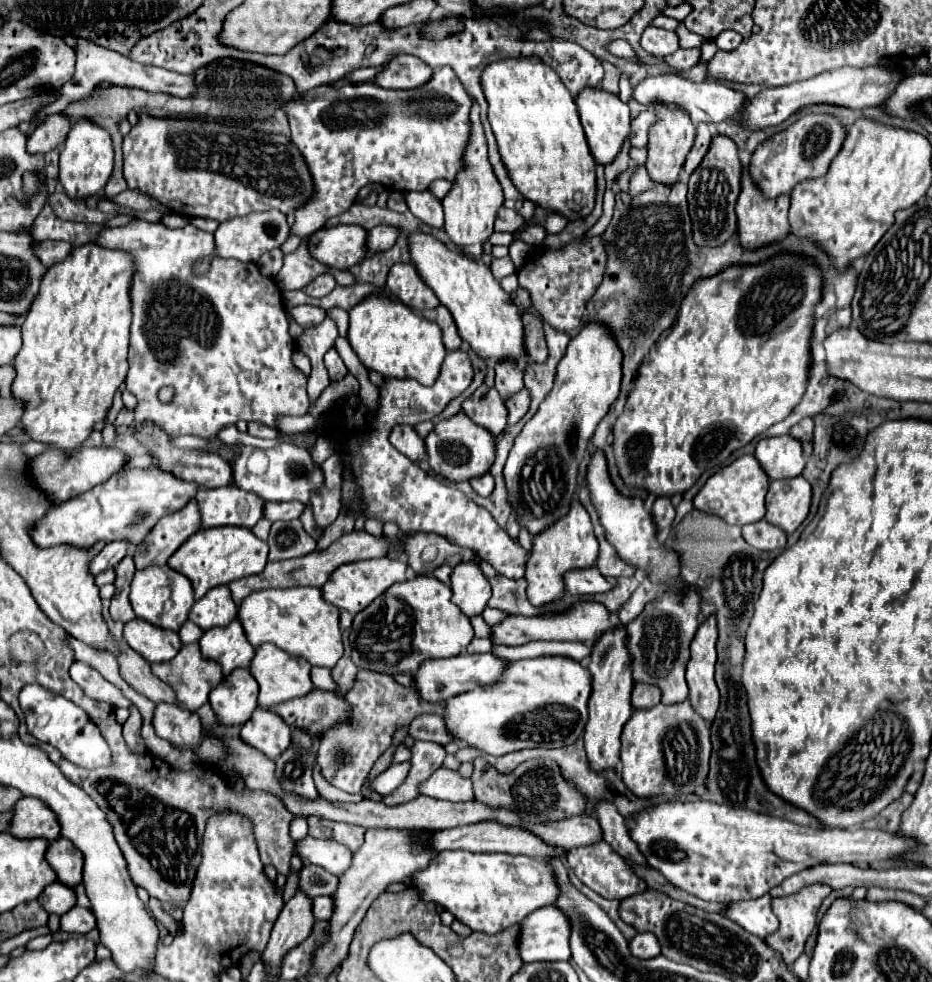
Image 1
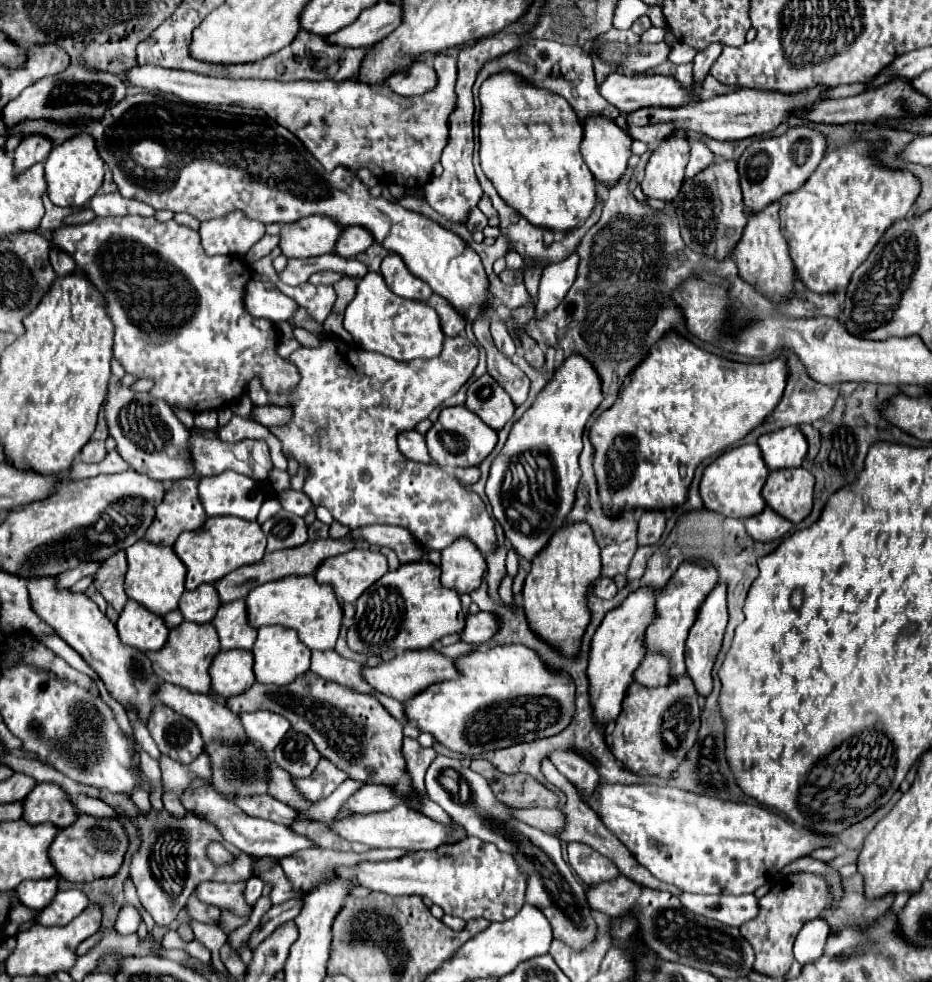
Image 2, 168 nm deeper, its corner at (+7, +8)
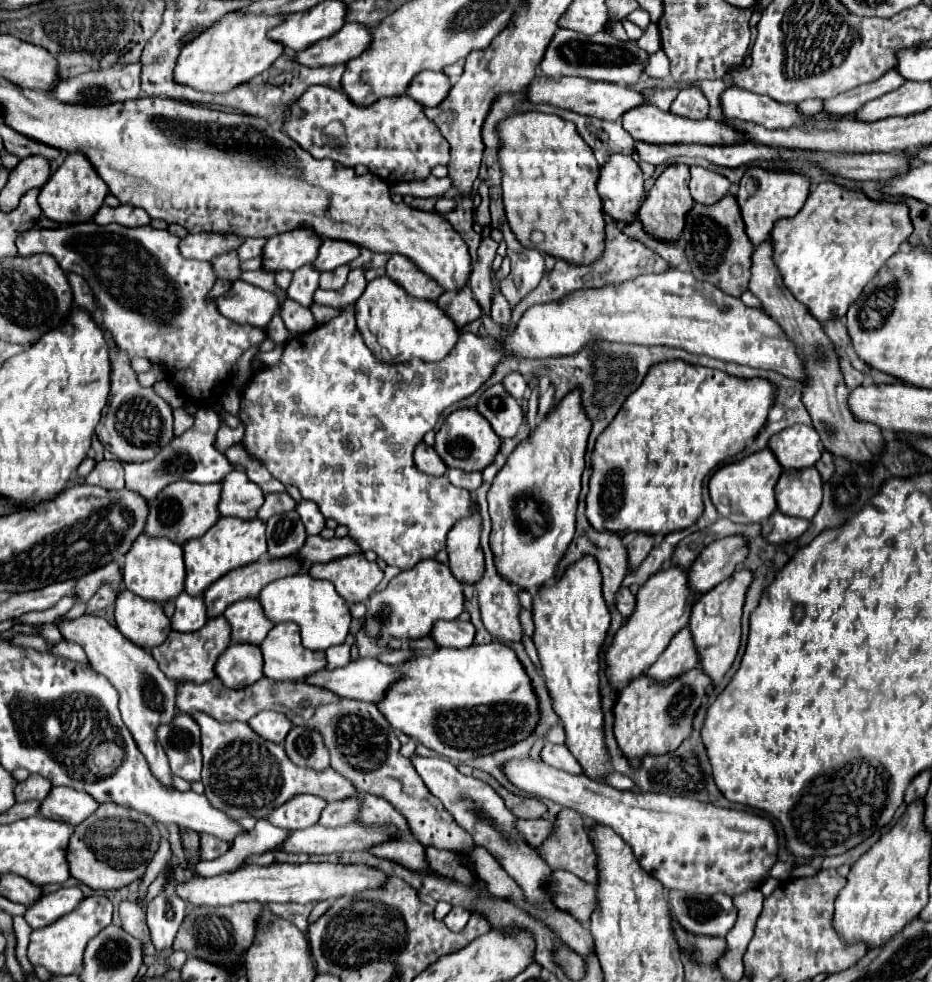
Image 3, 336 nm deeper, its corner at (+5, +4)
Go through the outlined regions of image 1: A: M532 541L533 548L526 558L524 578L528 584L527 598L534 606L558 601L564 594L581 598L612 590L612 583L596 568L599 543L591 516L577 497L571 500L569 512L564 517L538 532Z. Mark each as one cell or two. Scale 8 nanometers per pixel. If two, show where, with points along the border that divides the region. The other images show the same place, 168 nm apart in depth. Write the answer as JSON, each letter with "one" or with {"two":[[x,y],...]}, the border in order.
{"A":{"two":[[595,566],[576,568],[566,572],[562,576],[562,583],[566,593]]}}

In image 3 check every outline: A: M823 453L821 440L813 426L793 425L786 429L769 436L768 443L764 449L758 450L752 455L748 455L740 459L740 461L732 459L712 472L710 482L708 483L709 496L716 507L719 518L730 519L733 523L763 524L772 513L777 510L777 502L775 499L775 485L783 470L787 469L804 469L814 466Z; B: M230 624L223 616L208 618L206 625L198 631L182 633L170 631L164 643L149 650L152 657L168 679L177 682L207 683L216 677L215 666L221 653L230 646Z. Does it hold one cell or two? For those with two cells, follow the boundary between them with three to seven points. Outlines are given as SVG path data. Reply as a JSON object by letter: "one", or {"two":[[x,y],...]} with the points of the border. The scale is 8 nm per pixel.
{"A":{"two":[[766,447],[775,456],[775,459],[783,469]]},"B":"one"}

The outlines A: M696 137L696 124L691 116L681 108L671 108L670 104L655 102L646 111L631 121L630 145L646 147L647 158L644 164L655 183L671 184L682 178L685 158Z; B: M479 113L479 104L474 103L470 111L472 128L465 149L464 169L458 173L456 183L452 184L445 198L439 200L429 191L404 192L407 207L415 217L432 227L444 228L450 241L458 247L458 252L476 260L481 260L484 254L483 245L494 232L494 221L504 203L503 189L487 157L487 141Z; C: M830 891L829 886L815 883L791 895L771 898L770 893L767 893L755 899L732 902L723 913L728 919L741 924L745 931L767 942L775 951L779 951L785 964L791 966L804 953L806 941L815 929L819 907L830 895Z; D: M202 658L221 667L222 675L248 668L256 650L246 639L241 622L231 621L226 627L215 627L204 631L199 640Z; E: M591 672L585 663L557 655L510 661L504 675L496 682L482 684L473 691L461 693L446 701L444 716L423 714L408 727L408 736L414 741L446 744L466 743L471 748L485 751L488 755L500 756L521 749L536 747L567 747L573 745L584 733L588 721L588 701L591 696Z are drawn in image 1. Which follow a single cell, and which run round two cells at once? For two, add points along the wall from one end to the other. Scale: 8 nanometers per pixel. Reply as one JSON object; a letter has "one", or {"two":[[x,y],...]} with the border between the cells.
{"A":{"two":[[650,107],[653,109],[655,118],[648,130],[646,146]]},"B":{"two":[[441,200],[443,214],[444,227]]},"C":{"two":[[772,898],[769,901],[769,907],[779,924],[776,931],[764,940]]},"D":"one","E":{"two":[[443,716],[445,728],[460,741]]}}

